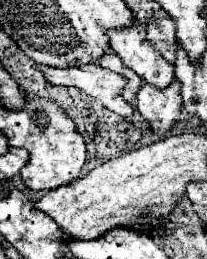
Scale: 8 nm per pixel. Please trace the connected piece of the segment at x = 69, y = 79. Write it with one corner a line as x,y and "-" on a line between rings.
98,64
82,68
40,66
40,70
44,70
44,76
50,80
50,84
80,88
122,118
130,118
134,114
134,106
122,98
122,90
126,88
128,80
116,72
104,70

